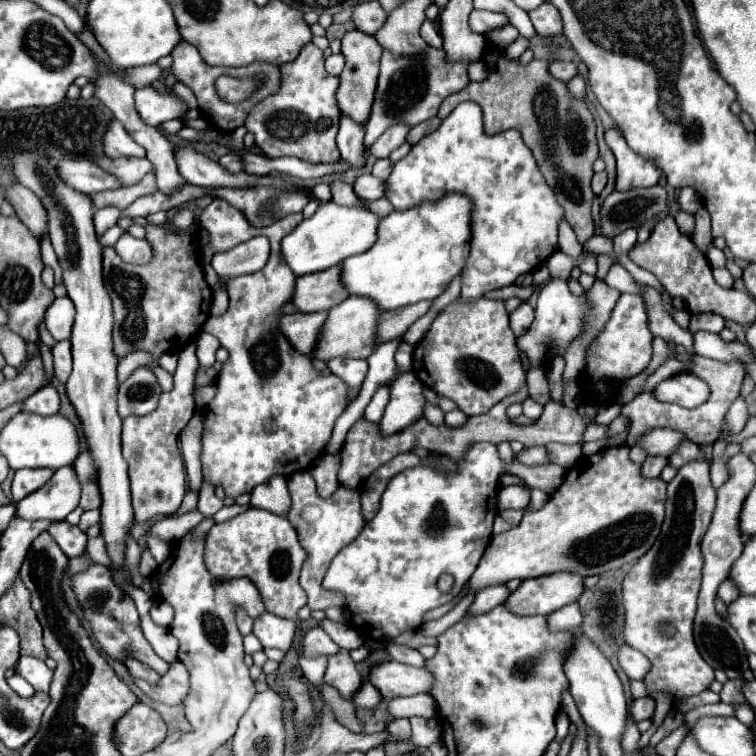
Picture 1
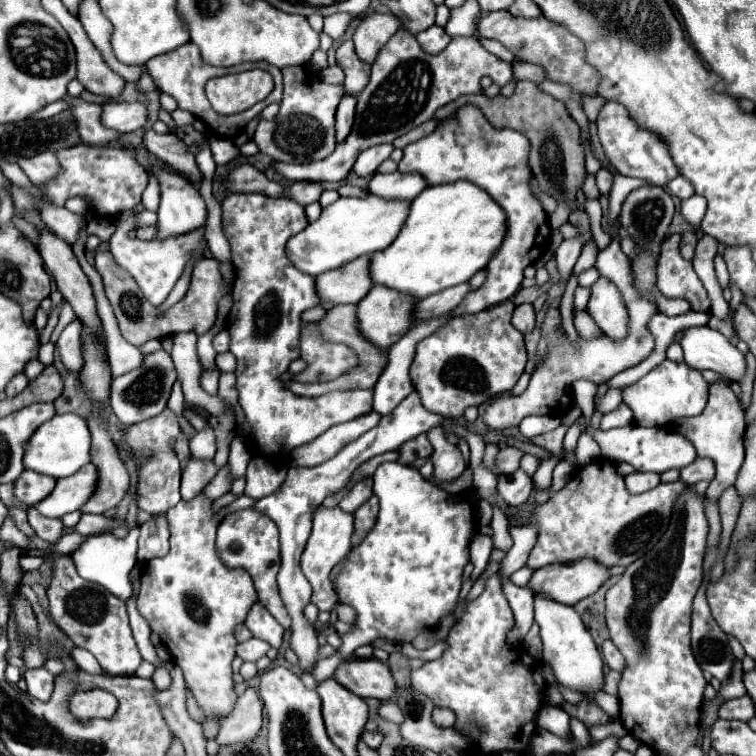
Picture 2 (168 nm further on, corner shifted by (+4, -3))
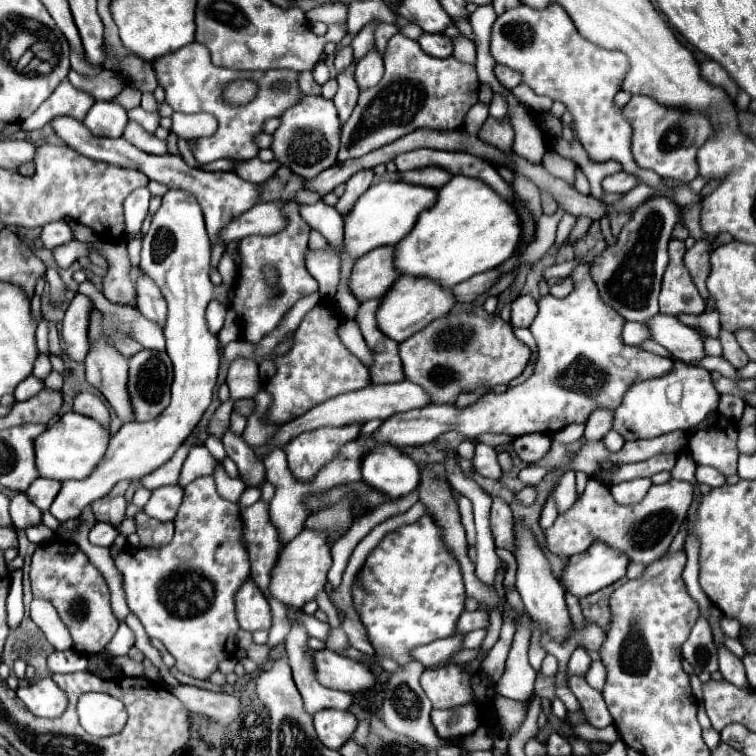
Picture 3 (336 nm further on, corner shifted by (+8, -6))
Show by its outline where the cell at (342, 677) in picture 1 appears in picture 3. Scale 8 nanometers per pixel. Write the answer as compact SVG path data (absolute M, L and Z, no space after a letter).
M321 710L313 718L317 738L331 750L339 750L355 732L357 720L347 710Z

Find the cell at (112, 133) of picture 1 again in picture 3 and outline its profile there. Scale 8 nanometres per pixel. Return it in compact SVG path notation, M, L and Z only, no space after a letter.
M63 80L55 92L39 106L39 110L29 116L25 122L21 122L23 130L39 130L45 124L49 124L55 116L73 116L77 120L83 120L89 108L93 106L93 96L75 88L69 80Z

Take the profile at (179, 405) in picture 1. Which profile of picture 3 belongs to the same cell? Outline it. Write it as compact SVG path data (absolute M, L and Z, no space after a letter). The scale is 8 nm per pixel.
M163 486L153 490L151 500L143 508L151 518L161 522L171 522L177 516L177 510L181 506L185 490L181 486Z

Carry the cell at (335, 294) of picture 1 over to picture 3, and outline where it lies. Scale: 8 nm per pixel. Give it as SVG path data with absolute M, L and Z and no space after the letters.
M395 246L375 248L373 252L357 258L349 282L357 300L363 302L387 294L387 290L399 278L393 260L395 260Z

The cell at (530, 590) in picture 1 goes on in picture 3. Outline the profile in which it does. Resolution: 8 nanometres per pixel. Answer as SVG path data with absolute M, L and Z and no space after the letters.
M593 542L587 552L569 558L563 568L561 584L567 592L583 598L621 580L627 574L629 562L625 552L617 552L603 542Z

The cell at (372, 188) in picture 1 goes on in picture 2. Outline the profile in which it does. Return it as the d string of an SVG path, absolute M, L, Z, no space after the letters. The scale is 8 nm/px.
M389 173L389 175L373 175L367 191L381 199L393 201L411 201L427 187L425 179L417 173Z

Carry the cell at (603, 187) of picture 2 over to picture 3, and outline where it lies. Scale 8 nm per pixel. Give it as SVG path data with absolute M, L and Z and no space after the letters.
M617 172L609 178L603 180L603 190L605 192L617 192L617 194L625 194L629 190L633 190L641 180L635 174L627 174L627 172Z

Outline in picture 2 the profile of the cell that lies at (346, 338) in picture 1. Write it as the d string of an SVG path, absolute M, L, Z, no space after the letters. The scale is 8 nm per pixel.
M375 285L371 287L371 291L357 303L357 329L361 333L361 337L365 341L369 341L371 345L375 345L377 349L387 351L389 345L393 345L395 341L399 341L409 327L409 321L413 319L411 311L413 311L415 301L411 297L403 297L401 293L393 291L393 289L385 289L383 285Z

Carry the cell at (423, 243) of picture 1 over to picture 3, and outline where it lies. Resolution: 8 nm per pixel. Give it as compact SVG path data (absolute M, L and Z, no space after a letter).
M463 174L453 176L449 184L445 184L439 192L437 204L423 212L409 236L405 236L397 248L395 248L395 268L401 274L411 276L427 276L441 284L443 288L453 288L453 284L459 284L463 280L469 280L471 276L479 272L487 272L491 268L497 268L505 260L509 260L523 236L523 224L519 218L519 212L515 204L509 204L503 196L493 192L493 188L487 188L483 180L469 178Z

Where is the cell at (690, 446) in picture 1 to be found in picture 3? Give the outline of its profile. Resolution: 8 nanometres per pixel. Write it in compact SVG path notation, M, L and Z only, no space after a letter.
M697 466L697 474L695 474L697 482L705 482L709 486L723 486L727 482L727 478L717 470L717 468L711 468L711 466Z

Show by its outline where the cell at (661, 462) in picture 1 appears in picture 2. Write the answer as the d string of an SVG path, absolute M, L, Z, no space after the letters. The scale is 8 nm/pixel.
M635 471L635 473L631 473L631 475L625 477L625 483L627 483L627 489L629 491L643 493L643 491L653 489L659 483L659 475L657 473L641 473L641 471Z

